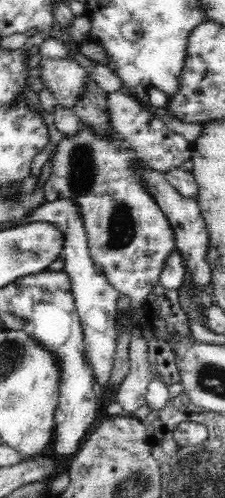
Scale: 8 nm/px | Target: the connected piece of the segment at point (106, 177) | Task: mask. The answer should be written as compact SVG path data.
M119 90L107 95L107 108L112 131L110 138L93 134L87 126L81 125L80 130L70 138L63 138L52 161L52 174L43 185L46 202L57 199L73 201L78 206L88 238L89 253L95 264L103 268L103 276L120 294L129 297L127 313L133 319L138 317L141 307L153 288L160 283L159 277L165 261L176 249L176 238L169 226L164 211L160 209L155 199L143 184L143 170L141 164L152 167L158 172L165 173L169 169L179 168L181 163L190 159L191 142L181 134L167 128L163 120L147 111L131 96L122 94Z

